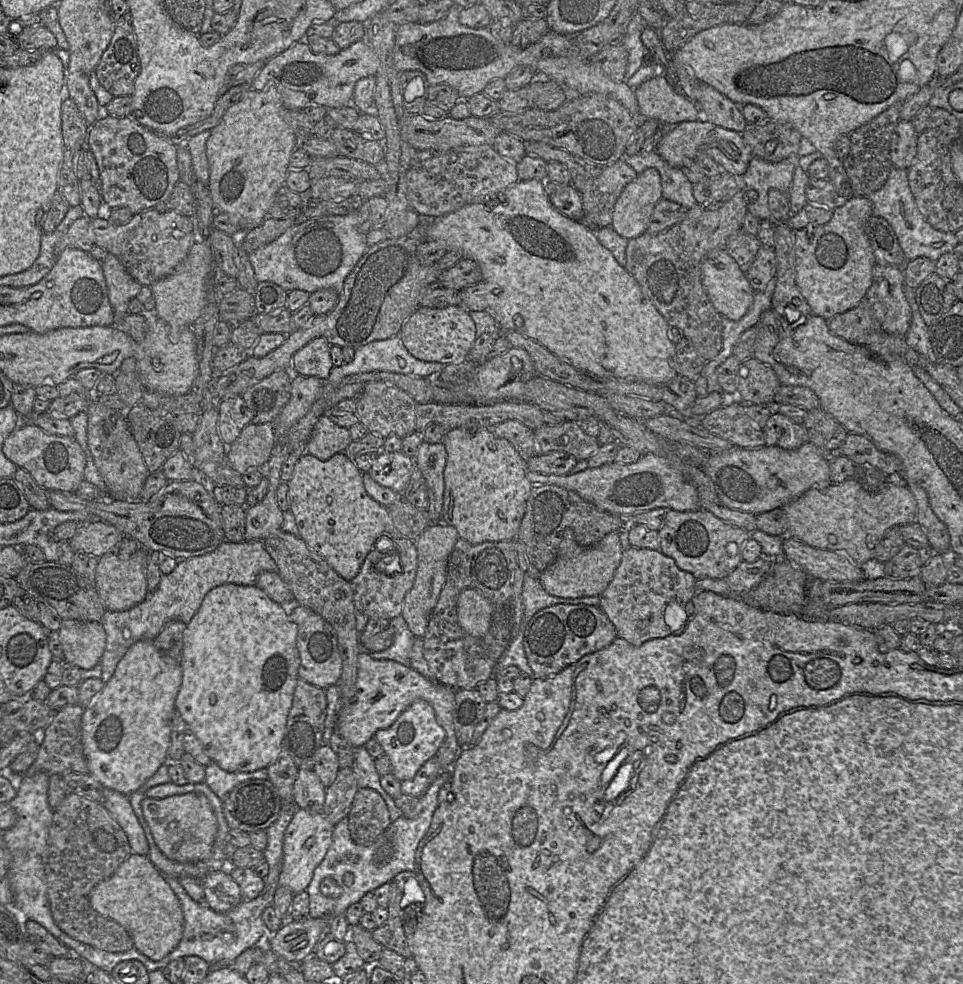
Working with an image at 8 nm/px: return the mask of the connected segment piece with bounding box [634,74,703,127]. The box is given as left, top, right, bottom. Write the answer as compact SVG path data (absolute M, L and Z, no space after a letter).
M659 74L634 89L642 118L655 119L660 126L674 126L681 122L697 121L703 116L702 108L679 95L663 74Z

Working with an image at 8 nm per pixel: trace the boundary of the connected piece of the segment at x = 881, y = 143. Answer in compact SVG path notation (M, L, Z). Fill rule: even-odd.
M899 101L881 112L866 124L852 131L850 152L843 160L843 166L850 180L854 196L867 197L879 190L886 182L893 168L890 156L890 142L905 101Z

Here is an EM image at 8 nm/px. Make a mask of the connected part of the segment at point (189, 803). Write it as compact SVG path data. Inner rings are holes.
M191 792L166 798L145 797L142 809L156 845L167 858L192 862L211 856L218 822L210 801L203 793Z

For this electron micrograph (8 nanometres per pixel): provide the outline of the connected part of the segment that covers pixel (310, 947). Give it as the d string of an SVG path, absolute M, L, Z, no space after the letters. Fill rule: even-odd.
M329 918L286 920L278 931L269 935L270 948L288 961L302 962L314 955L315 946L328 932L330 920Z

